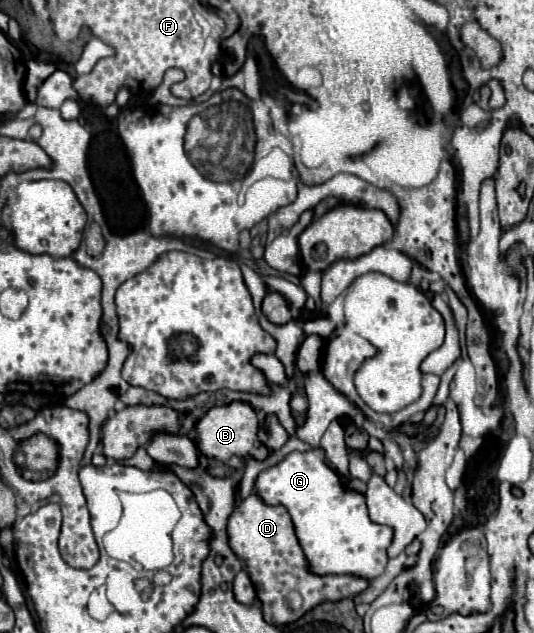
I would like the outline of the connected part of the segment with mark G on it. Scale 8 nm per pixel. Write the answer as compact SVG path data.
M320 448L288 454L280 464L258 476L256 492L266 504L288 508L312 572L356 574L364 578L376 578L384 572L392 530L370 522L364 496L344 486L336 470L328 466Z

